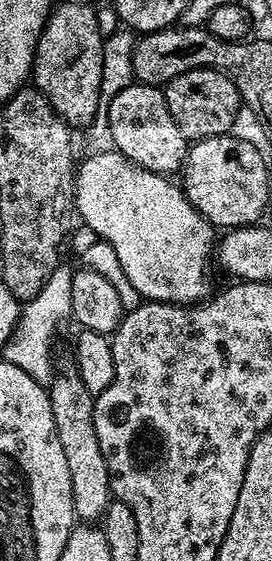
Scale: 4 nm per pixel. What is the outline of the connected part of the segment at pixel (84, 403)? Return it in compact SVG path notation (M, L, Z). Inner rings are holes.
M72 364L69 365L58 368L47 385L51 415L55 415L55 431L59 435L59 443L63 443L63 455L67 455L67 471L71 471L73 512L82 522L97 523L104 518L111 502L109 472L99 439L95 435L94 394L89 393L84 386L78 370Z

